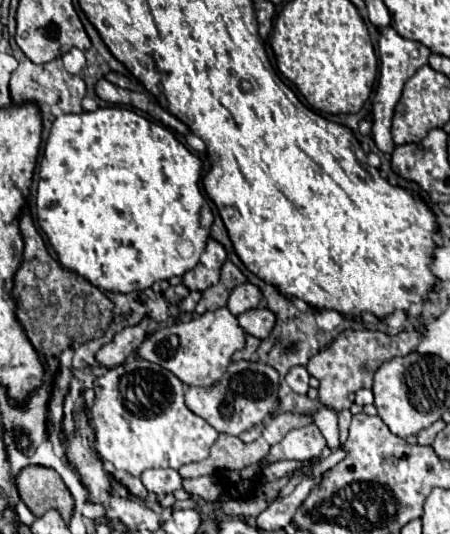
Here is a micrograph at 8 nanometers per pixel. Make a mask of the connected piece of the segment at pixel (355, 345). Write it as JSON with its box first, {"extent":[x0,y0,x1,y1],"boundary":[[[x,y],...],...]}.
{"extent":[307,329,423,411],"boundary":[[[345,329],[341,331],[329,347],[313,355],[307,363],[309,375],[319,379],[319,401],[335,411],[349,409],[353,405],[355,393],[359,389],[371,389],[373,385],[373,375],[385,363],[387,359],[411,353],[417,349],[419,341],[423,337],[423,331],[401,331],[399,335],[387,335],[383,331],[355,331],[355,329]]]}

